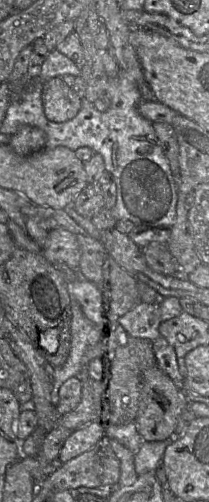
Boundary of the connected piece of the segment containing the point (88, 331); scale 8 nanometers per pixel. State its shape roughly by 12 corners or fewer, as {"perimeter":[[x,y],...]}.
{"perimeter":[[71,298],[71,347],[64,365],[55,368],[51,401],[78,377],[86,352],[106,330],[97,327]]}

